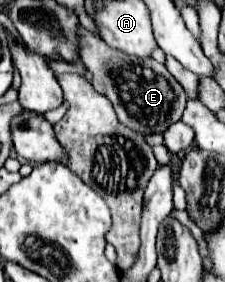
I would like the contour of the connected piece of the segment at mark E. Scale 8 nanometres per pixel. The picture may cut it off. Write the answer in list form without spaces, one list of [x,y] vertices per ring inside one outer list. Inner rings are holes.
[[[77,26],[77,40],[79,58],[93,72],[93,88],[111,100],[121,124],[139,134],[163,134],[169,124],[181,118],[181,112],[185,110],[187,102],[185,90],[163,64],[153,58],[143,58],[141,62],[137,56],[129,56],[121,50],[115,50],[105,44],[99,34],[83,26]]]

